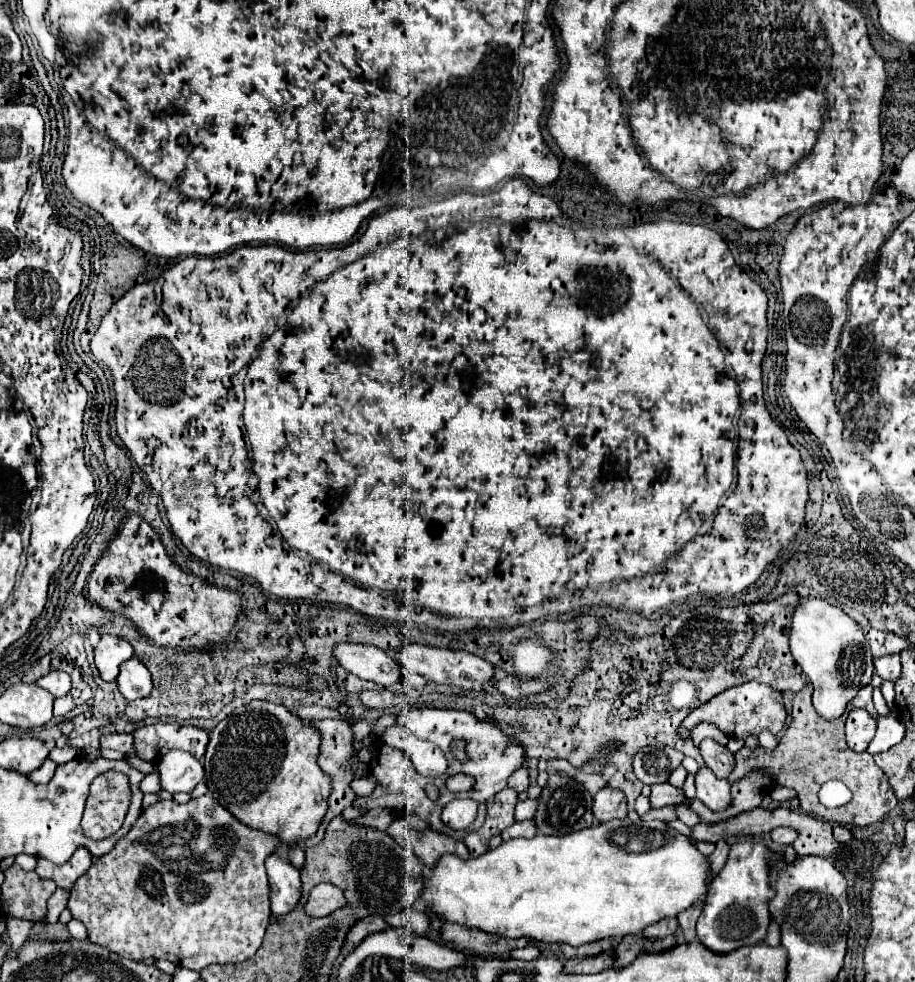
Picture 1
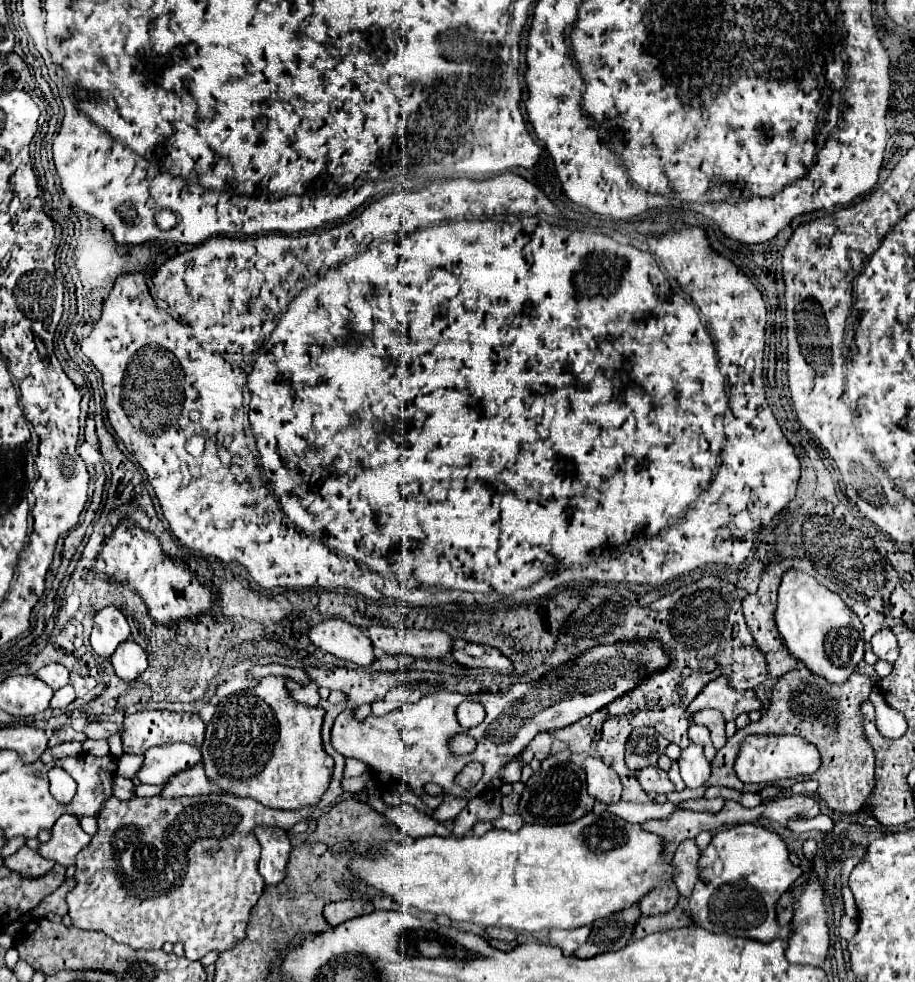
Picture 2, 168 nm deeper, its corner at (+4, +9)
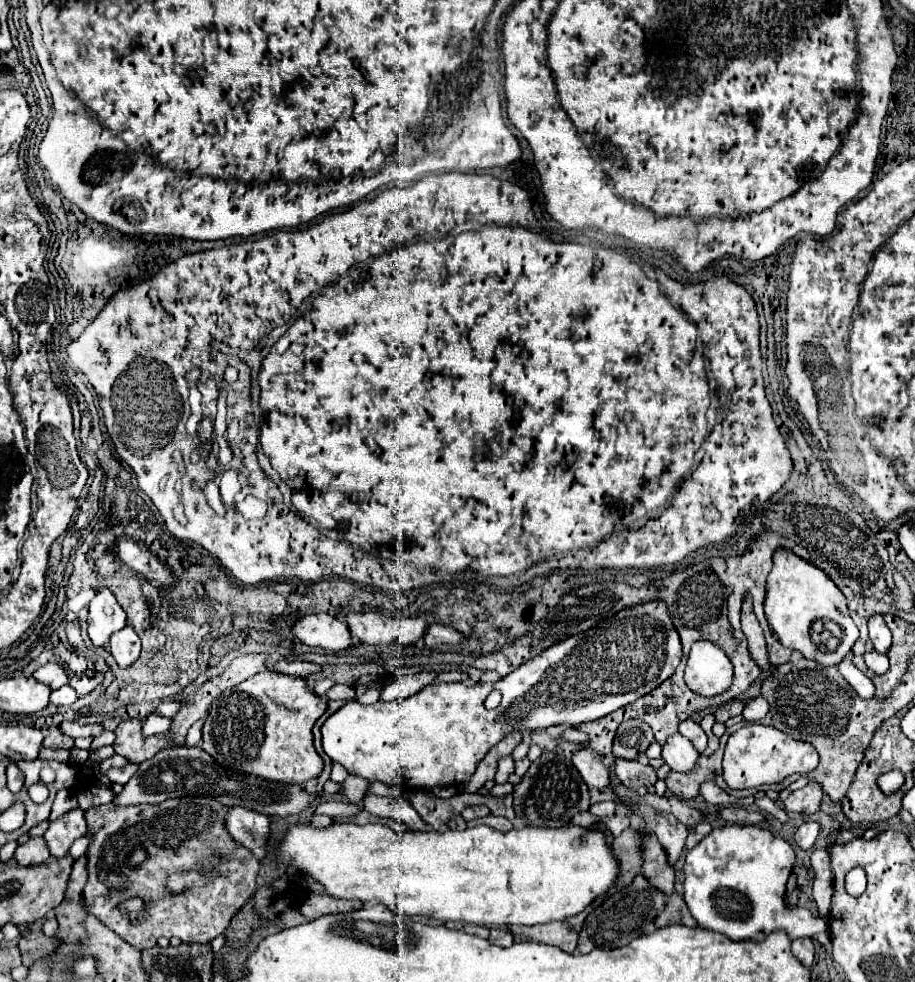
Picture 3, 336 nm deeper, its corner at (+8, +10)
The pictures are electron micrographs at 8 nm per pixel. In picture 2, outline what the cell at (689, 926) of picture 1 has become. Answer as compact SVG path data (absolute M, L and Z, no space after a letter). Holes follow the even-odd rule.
M687 839L687 841L681 841L681 845L677 847L673 859L671 859L671 865L675 869L675 875L673 875L673 881L679 889L681 895L691 895L693 891L693 885L697 881L697 861L699 861L699 849L695 845L695 841Z

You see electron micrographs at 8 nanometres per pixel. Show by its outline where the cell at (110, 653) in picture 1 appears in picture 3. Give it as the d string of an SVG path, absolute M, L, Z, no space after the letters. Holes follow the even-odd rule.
M103 588L95 594L89 604L89 638L95 648L101 648L109 638L127 626L127 616L119 602L113 598L111 590Z

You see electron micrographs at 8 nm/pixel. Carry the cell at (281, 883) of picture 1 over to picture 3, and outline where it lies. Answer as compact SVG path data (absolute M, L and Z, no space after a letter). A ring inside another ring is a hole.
M233 806L233 808L229 808L225 824L227 824L229 834L239 844L249 848L259 858L259 862L265 860L267 842L271 838L271 820L269 820L269 816L247 810L247 808Z

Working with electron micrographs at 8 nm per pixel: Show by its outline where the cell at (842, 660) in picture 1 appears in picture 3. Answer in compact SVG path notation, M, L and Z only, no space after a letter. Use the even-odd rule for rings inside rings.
M777 550L773 554L773 570L767 576L767 596L765 596L765 616L773 632L777 632L779 642L785 648L801 652L805 658L815 660L823 666L837 666L847 652L851 652L859 630L849 616L847 600L843 592L833 584L833 580L817 566L801 560L789 550ZM815 620L833 620L843 630L843 640L835 652L819 652L811 640Z

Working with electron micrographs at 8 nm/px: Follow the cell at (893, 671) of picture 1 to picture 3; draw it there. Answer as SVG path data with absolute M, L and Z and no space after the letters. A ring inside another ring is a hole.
M875 614L875 616L869 618L869 638L871 638L877 652L881 652L881 654L889 652L889 648L891 648L891 632L889 632L883 616Z

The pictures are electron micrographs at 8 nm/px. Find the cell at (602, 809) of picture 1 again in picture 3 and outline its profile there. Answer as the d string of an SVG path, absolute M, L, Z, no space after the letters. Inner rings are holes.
M581 748L575 756L573 756L573 764L579 770L583 782L593 788L593 790L601 790L605 792L611 786L609 780L609 772L601 760L601 756L597 752L593 752L591 748Z

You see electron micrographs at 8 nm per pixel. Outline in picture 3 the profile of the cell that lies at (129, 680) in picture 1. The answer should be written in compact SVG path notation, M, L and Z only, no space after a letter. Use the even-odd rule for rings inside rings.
M125 626L123 630L119 630L117 634L111 636L109 648L111 648L111 654L113 654L115 662L119 664L119 668L127 668L139 658L141 640L131 626Z

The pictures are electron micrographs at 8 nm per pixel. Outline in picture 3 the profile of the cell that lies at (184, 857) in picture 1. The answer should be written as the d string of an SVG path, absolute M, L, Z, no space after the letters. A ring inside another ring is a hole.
M205 796L201 800L189 798L189 808L187 808L187 798L173 798L161 804L141 804L141 806L115 806L113 802L109 802L109 804L85 810L87 834L91 836L91 842L87 848L89 878L83 888L85 910L97 916L107 928L117 932L117 936L121 936L127 944L131 944L137 950L153 948L157 944L157 938L161 936L165 938L179 936L181 942L187 942L187 944L193 944L193 942L207 944L213 938L221 936L229 926L231 918L235 916L235 912L255 892L255 878L259 872L259 862L253 856L253 852L237 844L227 834L227 828L225 828L227 812L229 812L227 806ZM215 856L219 856L221 862L213 866L213 872L217 872L217 876L211 882L207 882L201 888L189 888L181 894L167 890L167 878L171 874L201 870L199 862L213 860ZM133 896L145 902L141 916L137 916L135 920L131 920L129 914L119 906Z

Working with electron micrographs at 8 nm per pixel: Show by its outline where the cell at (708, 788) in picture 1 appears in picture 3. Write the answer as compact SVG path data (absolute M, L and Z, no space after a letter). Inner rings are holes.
M675 734L667 738L667 744L663 746L663 760L671 770L681 774L691 772L697 764L697 758L699 758L699 752L685 736Z

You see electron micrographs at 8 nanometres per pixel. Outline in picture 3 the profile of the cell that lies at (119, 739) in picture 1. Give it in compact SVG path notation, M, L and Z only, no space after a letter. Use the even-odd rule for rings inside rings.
M63 722L61 724L61 732L65 736L71 736L71 738L79 738L79 736L99 736L103 734L103 726L101 724L79 724L79 722Z

